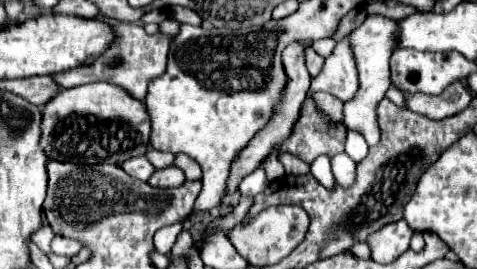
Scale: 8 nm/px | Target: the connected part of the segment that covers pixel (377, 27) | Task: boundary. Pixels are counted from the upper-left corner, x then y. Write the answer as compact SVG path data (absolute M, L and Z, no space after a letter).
M368 16L364 24L348 34L348 40L352 42L352 52L356 58L356 68L360 76L360 90L356 94L356 100L348 102L344 106L344 124L348 130L354 130L362 134L368 142L368 146L374 146L380 138L380 128L376 122L376 104L384 98L384 92L390 88L390 74L388 74L388 62L396 48L396 20L384 18L384 16Z

